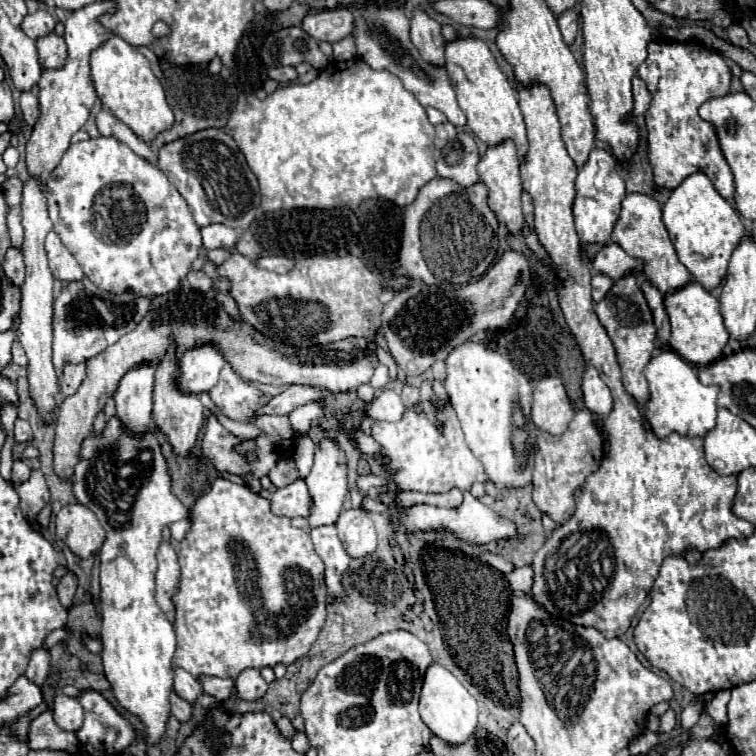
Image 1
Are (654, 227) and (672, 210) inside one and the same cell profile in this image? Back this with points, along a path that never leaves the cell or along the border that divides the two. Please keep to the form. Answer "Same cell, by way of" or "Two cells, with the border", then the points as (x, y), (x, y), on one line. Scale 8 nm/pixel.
Two cells, with the border (662, 205), (663, 223), (665, 223), (665, 227), (671, 236), (671, 241), (677, 250), (679, 261), (687, 267), (693, 279)

